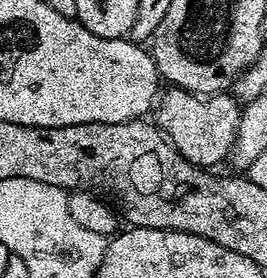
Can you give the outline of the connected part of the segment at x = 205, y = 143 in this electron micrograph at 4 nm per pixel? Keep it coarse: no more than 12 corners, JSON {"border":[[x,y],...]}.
{"border":[[175,86],[154,123],[205,170],[227,161],[242,111],[231,94]]}

